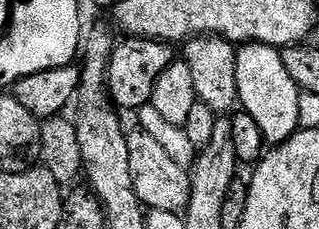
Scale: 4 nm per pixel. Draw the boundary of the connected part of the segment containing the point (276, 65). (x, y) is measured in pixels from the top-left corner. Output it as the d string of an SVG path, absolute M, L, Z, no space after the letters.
M252 43L240 46L237 49L237 82L240 108L249 113L255 123L259 123L259 131L263 131L270 146L279 146L298 132L301 124L299 99L302 92L297 88L295 79L287 75L287 67L283 67L280 48Z

